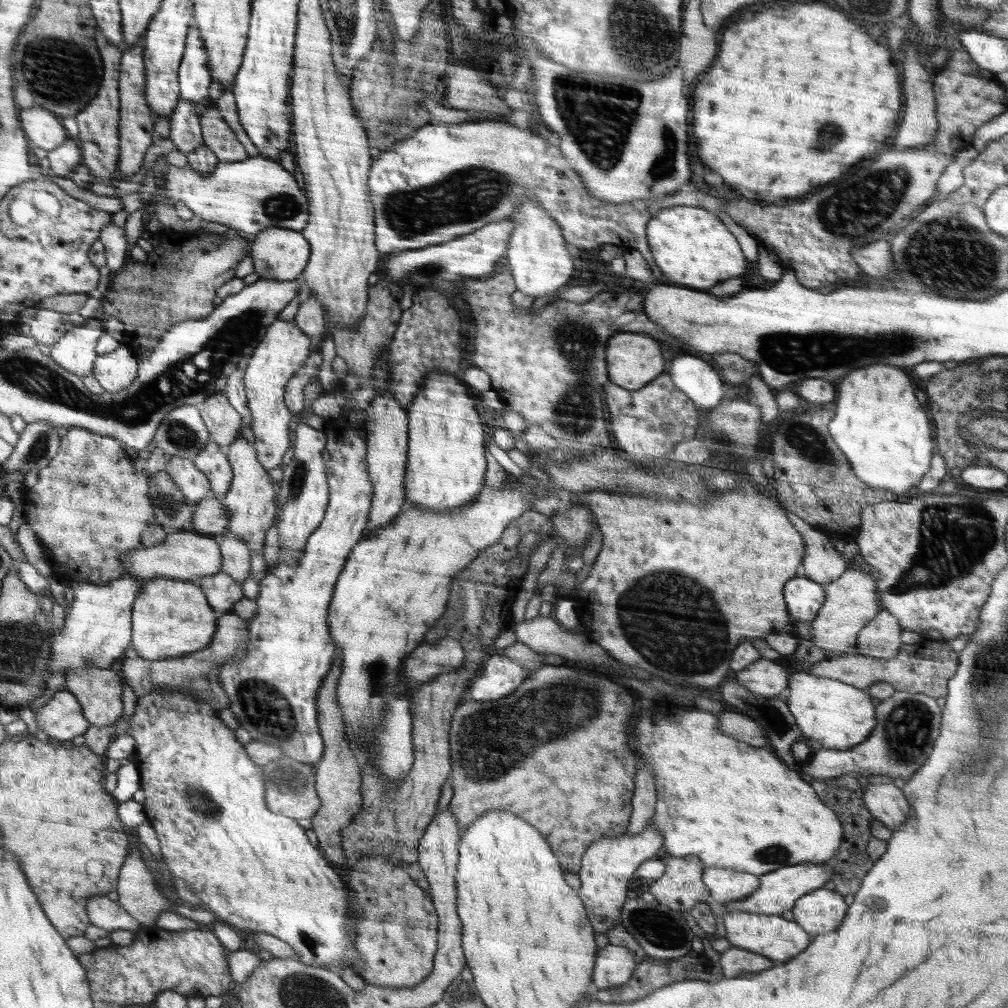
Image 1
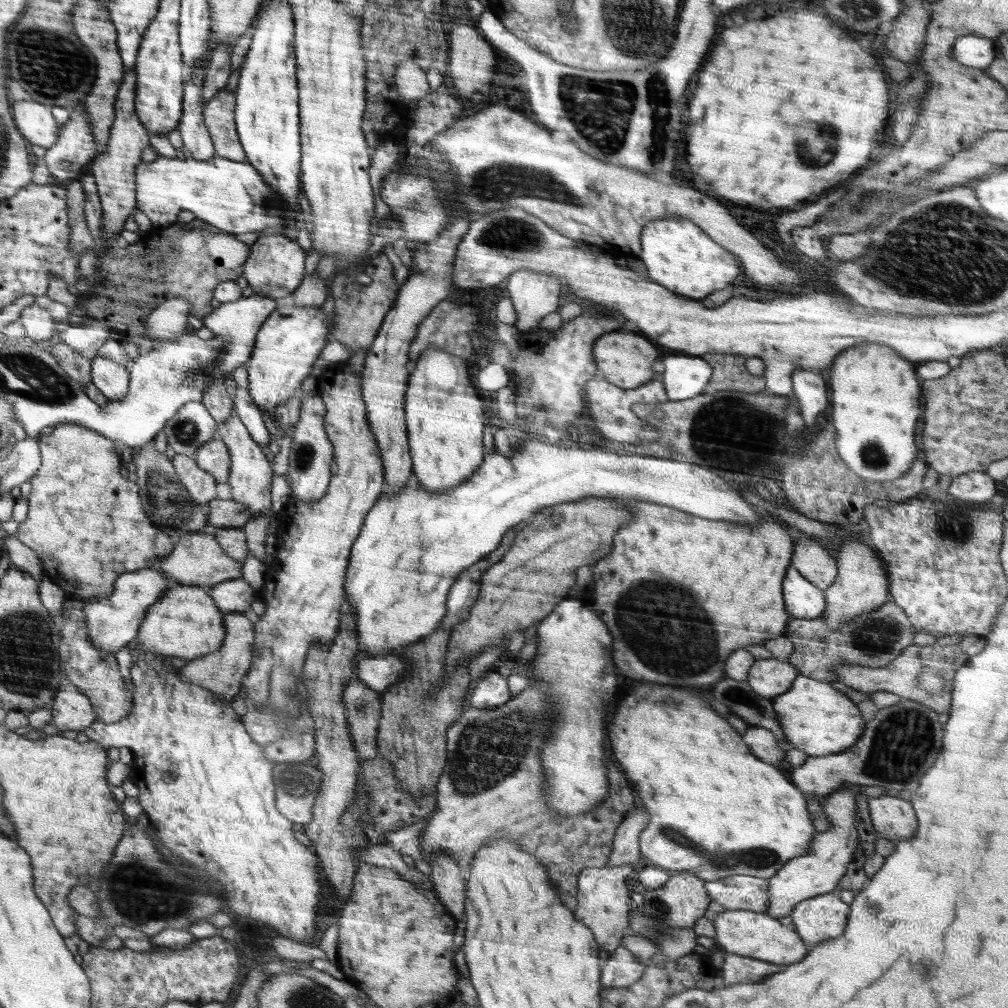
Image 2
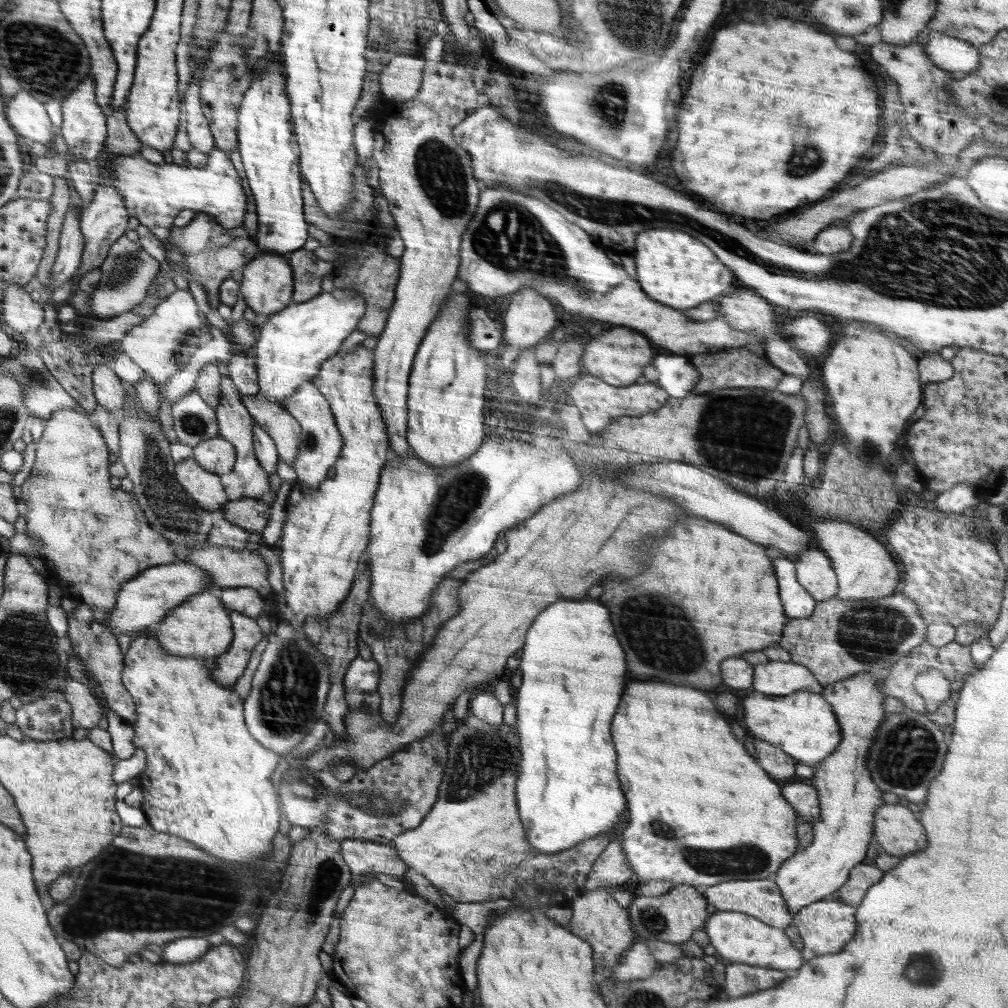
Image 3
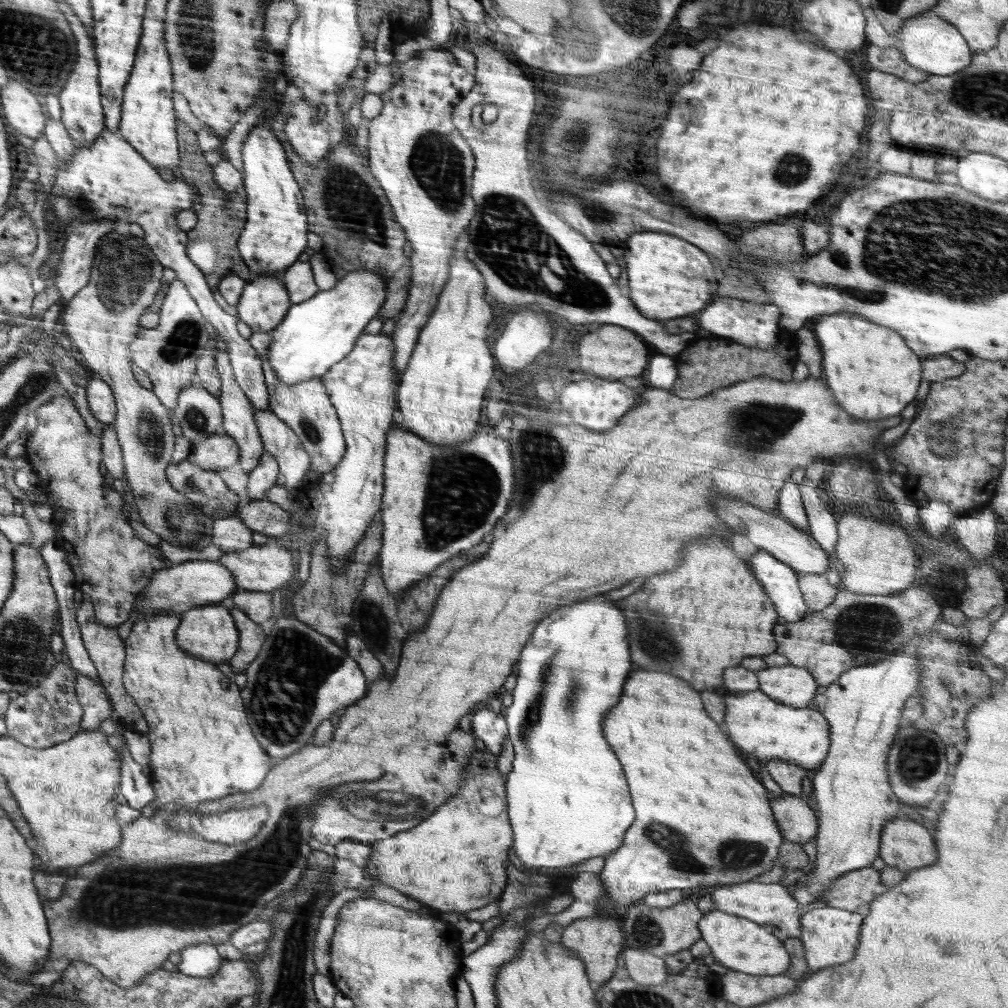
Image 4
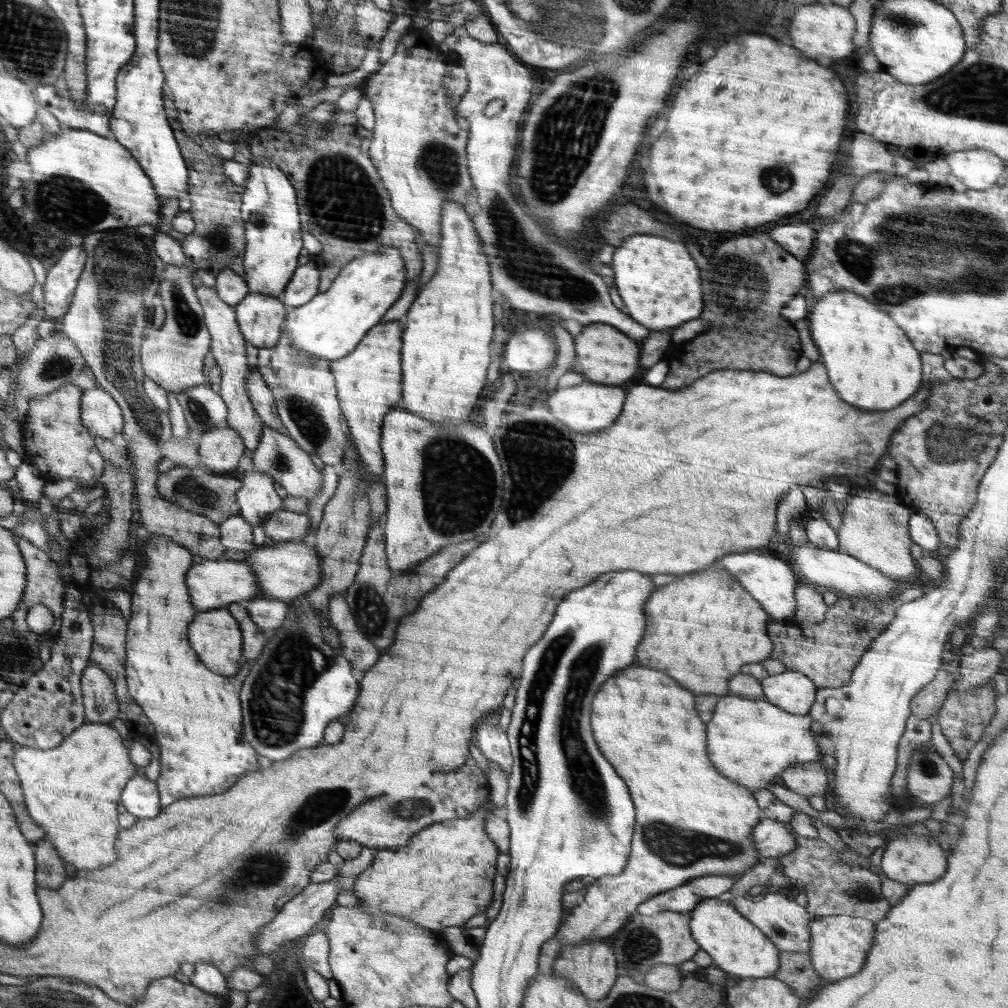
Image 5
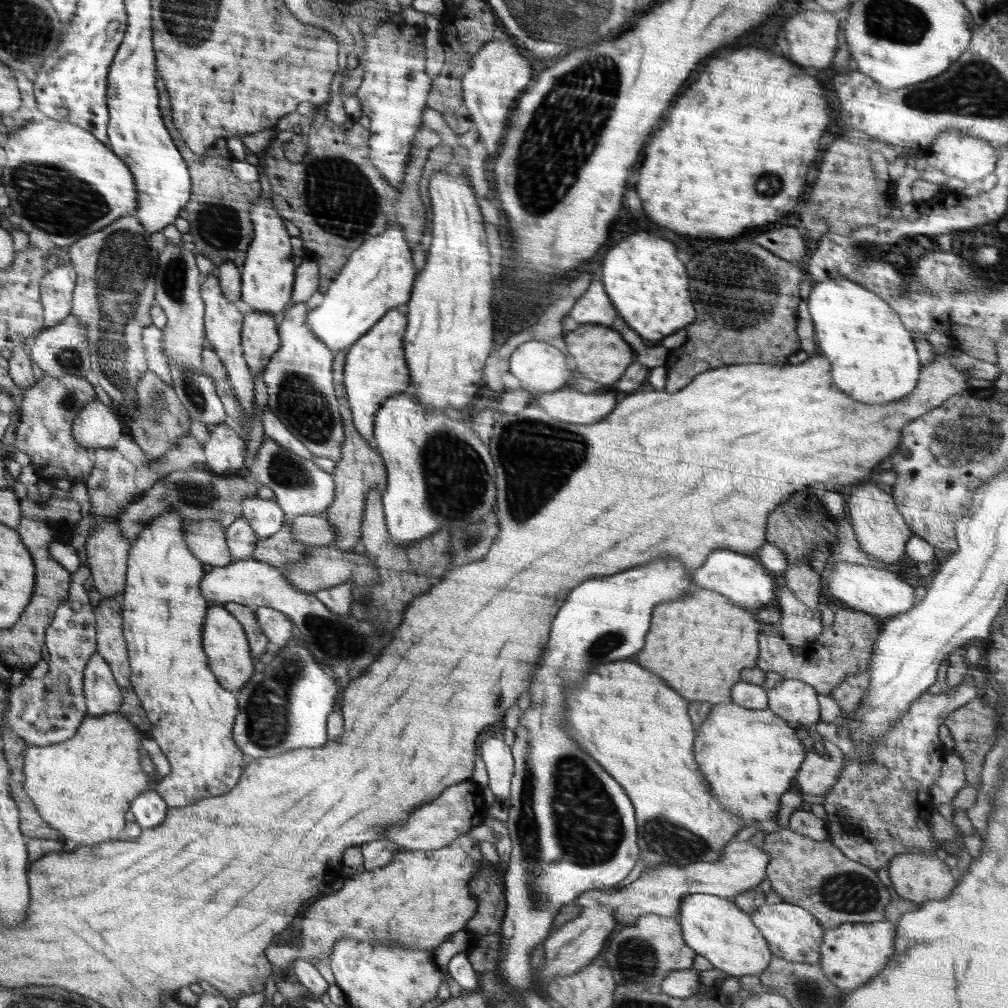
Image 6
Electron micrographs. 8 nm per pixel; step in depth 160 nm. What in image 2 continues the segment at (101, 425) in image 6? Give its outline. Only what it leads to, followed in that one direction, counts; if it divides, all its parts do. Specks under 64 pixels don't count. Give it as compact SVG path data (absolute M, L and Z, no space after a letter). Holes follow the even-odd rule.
M98 357L91 361L91 382L110 401L121 400L129 392L129 365L120 365L110 358Z

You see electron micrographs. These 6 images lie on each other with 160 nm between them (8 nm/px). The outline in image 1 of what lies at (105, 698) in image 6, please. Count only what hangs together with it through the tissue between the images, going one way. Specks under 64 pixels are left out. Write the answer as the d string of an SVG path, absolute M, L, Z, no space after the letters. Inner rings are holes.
M70 691L55 693L35 715L38 728L59 741L84 736L90 726L80 701Z

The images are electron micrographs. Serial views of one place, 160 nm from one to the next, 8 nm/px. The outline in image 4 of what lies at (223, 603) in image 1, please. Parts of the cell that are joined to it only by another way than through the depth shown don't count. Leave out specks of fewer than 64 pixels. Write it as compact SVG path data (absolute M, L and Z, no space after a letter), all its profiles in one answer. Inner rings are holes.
M238 589L228 602L231 606L244 610L258 624L266 622L272 616L272 595L269 592Z

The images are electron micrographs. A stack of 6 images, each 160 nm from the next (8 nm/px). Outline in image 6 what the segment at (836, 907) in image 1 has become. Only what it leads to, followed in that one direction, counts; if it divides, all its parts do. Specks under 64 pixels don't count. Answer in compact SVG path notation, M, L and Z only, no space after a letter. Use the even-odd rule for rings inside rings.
M890 921L872 923L850 923L826 928L820 945L821 957L818 964L831 984L844 992L854 991L866 984L886 966L893 955L895 925Z

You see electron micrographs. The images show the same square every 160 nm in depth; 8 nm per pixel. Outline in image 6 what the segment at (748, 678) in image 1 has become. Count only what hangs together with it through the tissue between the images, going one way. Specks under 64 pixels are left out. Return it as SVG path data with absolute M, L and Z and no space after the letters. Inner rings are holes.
M783 679L767 691L767 708L794 729L819 720L819 702L813 686L801 680Z

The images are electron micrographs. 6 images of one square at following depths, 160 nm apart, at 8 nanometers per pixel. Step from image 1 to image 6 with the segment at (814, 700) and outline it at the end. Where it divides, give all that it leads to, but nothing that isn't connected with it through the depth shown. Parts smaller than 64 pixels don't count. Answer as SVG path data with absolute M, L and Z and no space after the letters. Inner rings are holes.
M731 701L712 706L708 718L696 730L693 757L698 770L710 784L710 794L721 804L723 810L741 816L741 826L748 828L763 820L770 820L773 814L777 814L780 810L780 798L792 786L792 780L798 774L808 749L806 743L796 736L796 728L793 729L769 708L754 710Z

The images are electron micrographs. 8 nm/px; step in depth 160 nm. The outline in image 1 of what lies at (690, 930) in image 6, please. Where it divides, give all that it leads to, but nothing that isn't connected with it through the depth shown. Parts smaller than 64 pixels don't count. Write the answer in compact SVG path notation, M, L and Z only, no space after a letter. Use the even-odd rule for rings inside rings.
M731 912L724 917L725 938L731 946L746 948L772 960L788 962L808 948L812 936L802 930L796 921L789 921L780 915L753 914L752 912Z

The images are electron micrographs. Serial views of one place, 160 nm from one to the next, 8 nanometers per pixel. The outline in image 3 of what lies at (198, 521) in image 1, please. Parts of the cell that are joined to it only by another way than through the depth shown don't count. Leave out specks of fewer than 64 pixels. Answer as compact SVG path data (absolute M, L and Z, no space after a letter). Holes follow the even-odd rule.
M245 498L230 501L220 511L232 524L241 525L250 532L261 534L269 522L271 508L265 499Z

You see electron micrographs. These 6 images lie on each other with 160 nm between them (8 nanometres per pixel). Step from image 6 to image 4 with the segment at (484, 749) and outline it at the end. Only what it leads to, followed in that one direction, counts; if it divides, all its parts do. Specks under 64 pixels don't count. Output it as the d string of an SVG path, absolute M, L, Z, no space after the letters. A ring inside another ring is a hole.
M488 708L476 710L472 716L472 732L495 756L499 756L503 752L504 740L508 736L504 716L496 716Z

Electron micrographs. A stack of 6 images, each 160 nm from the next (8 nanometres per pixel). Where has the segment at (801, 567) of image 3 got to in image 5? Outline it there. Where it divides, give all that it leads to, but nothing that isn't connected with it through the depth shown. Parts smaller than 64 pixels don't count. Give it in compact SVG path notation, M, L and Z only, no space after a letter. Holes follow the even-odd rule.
M801 585L795 588L795 608L794 623L802 625L805 628L808 625L814 625L825 619L829 609L824 603L823 596L812 588L812 585Z

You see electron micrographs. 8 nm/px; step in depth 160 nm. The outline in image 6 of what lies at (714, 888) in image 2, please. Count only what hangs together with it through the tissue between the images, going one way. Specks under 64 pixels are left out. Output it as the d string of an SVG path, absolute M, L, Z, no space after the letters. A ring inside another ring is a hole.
M785 901L776 905L756 908L751 920L762 936L768 941L769 949L774 957L783 958L790 962L803 962L804 964L816 964L821 957L820 945L825 929L808 910L797 905L788 904Z

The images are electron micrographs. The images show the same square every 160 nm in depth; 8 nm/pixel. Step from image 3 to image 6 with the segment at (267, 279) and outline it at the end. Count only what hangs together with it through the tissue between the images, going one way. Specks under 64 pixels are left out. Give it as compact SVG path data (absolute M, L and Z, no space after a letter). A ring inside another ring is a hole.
M247 309L242 327L242 344L245 360L253 370L254 377L262 376L270 357L279 350L280 343L274 314Z

